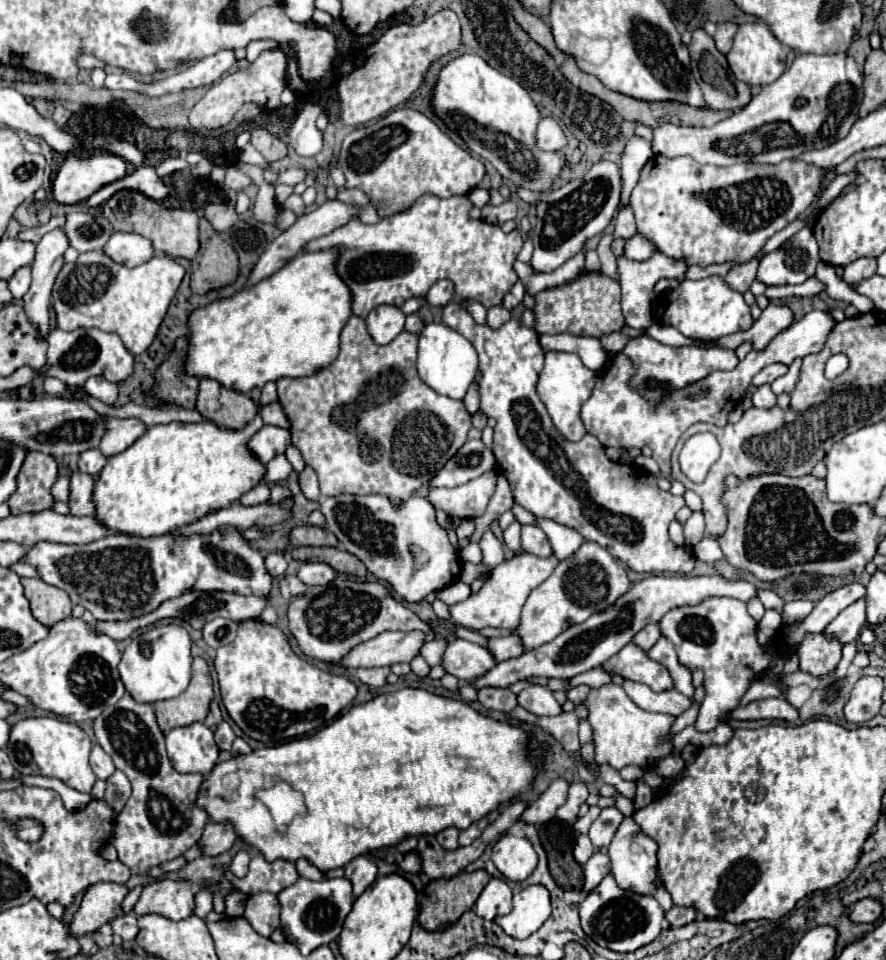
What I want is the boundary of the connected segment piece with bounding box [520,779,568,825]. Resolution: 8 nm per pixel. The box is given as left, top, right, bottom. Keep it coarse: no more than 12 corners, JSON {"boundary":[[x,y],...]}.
{"boundary":[[552,781],[520,819],[542,825],[564,803],[568,783]]}

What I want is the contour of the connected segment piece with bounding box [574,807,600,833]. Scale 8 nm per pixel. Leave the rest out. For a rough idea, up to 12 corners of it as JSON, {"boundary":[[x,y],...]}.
{"boundary":[[590,807],[584,817],[574,821],[578,833],[588,833],[600,807]]}

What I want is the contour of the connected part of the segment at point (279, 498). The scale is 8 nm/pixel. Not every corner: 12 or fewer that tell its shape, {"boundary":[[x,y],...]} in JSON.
{"boundary":[[274,485],[270,503],[280,505],[290,499],[288,487]]}

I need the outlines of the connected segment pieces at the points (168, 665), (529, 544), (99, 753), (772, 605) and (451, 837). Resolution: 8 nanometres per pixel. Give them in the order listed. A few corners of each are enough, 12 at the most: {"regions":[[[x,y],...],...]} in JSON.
{"regions":[[[178,625],[130,641],[118,673],[136,703],[188,687],[190,637]],[[536,525],[522,527],[522,549],[550,557],[548,537]],[[100,745],[92,747],[90,765],[102,781],[116,771]],[[758,589],[758,599],[766,609],[784,607],[774,591]],[[454,827],[436,835],[448,851],[458,849],[458,829]]]}

